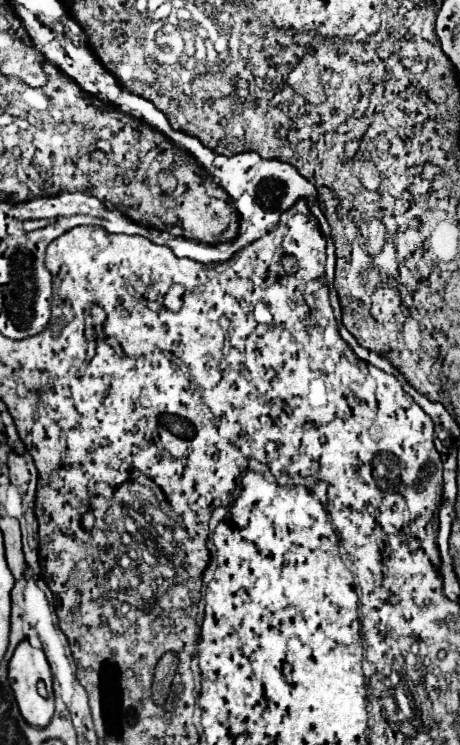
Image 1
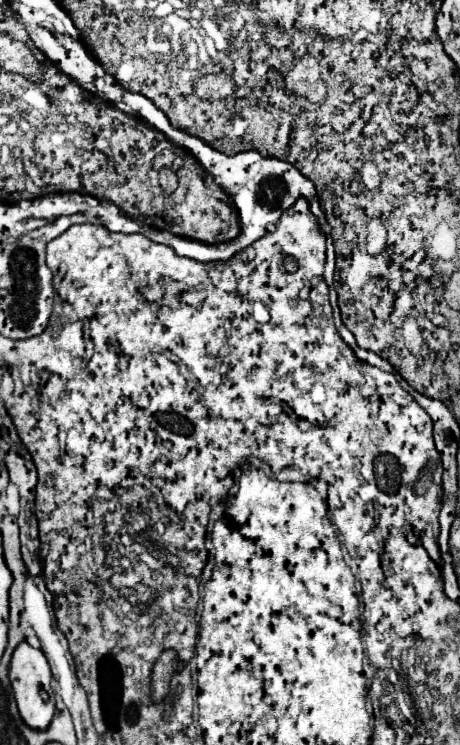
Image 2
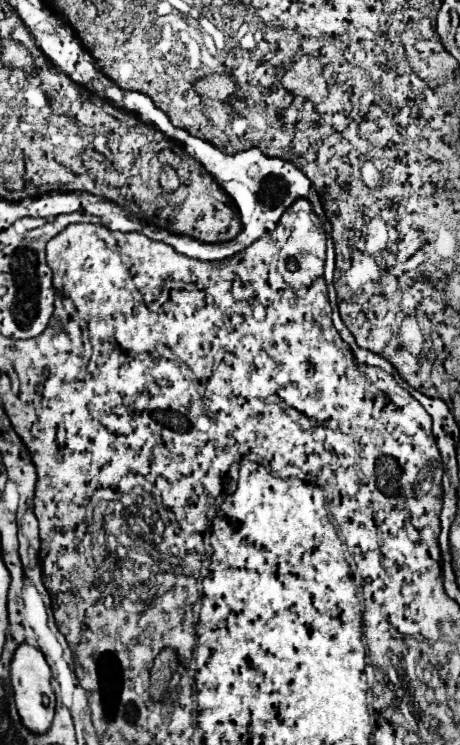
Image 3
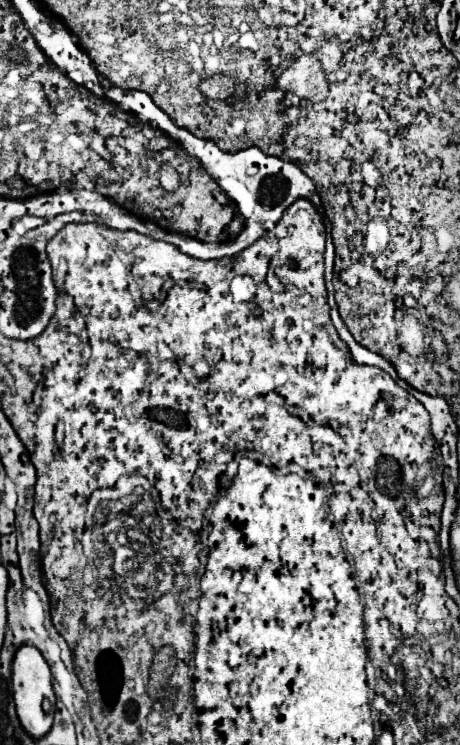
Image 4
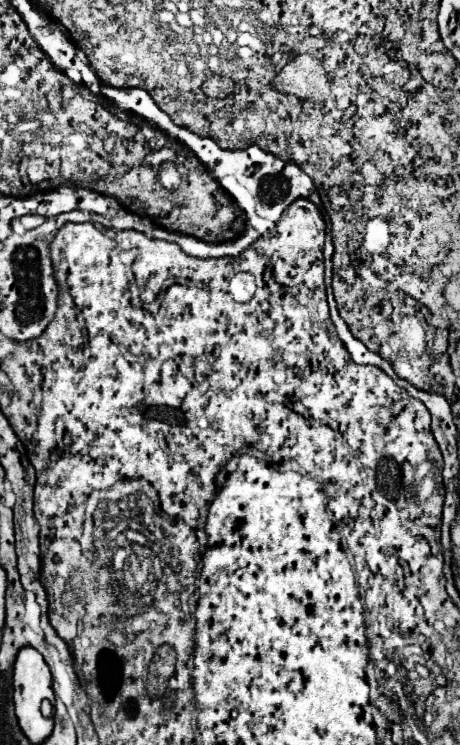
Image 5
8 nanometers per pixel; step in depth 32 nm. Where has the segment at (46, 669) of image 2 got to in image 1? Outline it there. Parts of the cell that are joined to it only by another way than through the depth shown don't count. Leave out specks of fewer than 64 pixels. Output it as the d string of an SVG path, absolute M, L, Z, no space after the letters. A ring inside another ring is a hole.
M22 640L18 644L18 648L14 650L14 656L8 664L8 678L10 678L10 684L12 684L12 690L14 690L14 698L18 702L18 708L20 708L20 714L22 718L32 724L32 726L40 726L44 728L50 720L52 720L52 714L54 714L54 694L52 694L52 672L50 672L50 666L48 666L48 660L44 656L44 652L40 648L32 648L28 640ZM38 682L44 682L46 688L48 688L48 698L42 698L36 690L36 684Z

